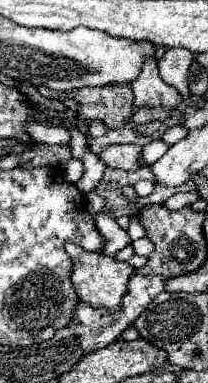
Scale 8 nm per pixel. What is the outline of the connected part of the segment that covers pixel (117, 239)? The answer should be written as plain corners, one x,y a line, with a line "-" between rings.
102,210
94,216
98,230
102,232
106,244
104,244
104,254
106,256
116,256
116,252
120,252
122,248
126,248
128,244
132,244
130,236
126,230
122,230
116,220
114,220
114,210

